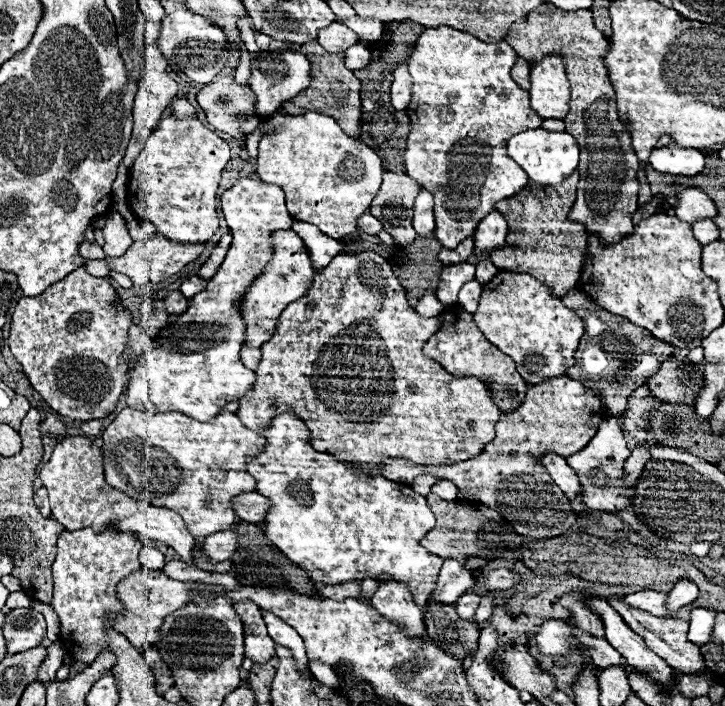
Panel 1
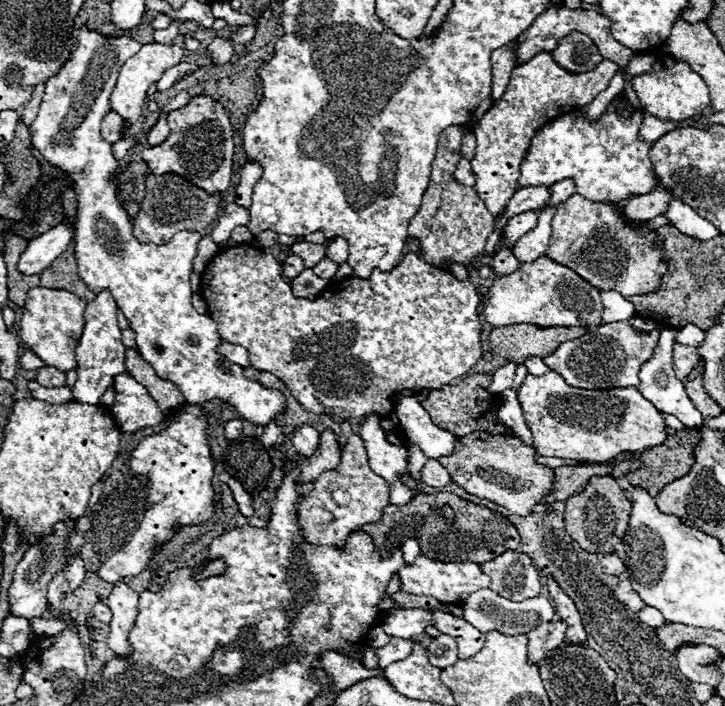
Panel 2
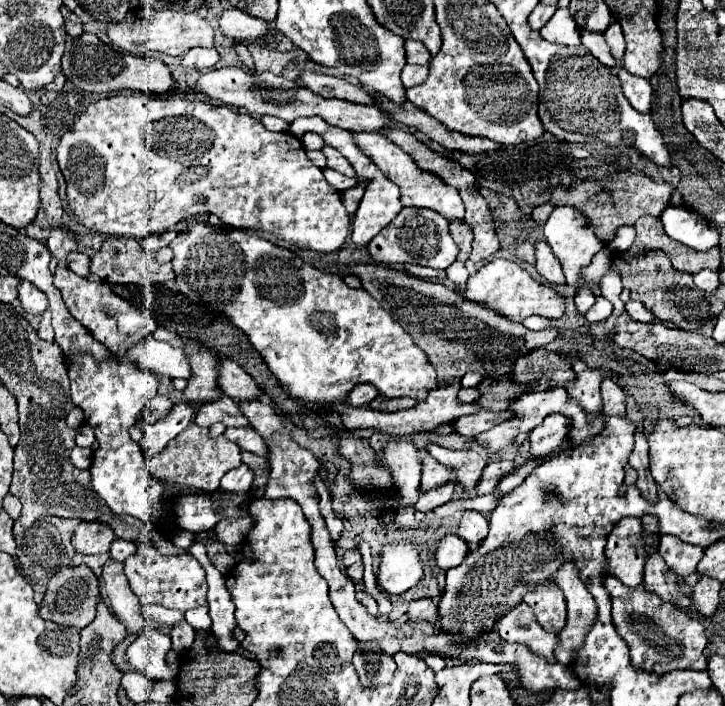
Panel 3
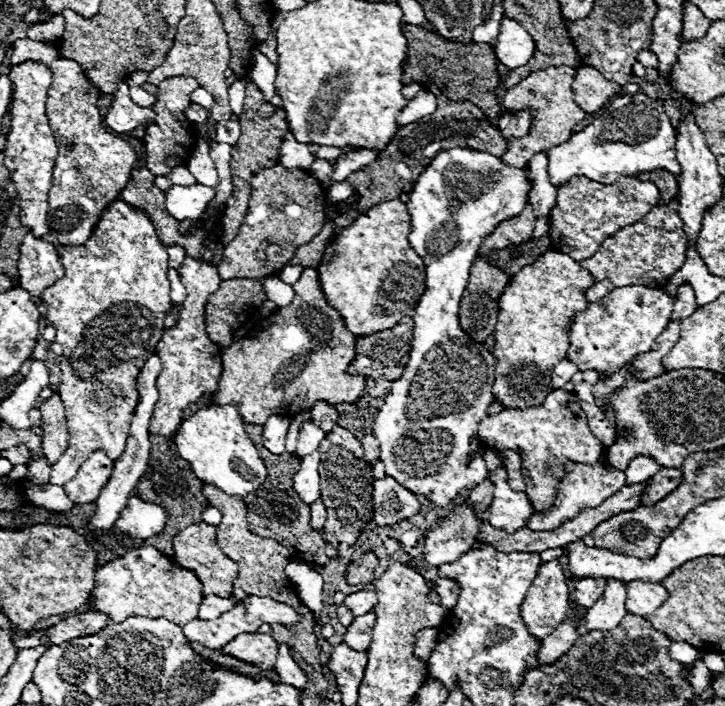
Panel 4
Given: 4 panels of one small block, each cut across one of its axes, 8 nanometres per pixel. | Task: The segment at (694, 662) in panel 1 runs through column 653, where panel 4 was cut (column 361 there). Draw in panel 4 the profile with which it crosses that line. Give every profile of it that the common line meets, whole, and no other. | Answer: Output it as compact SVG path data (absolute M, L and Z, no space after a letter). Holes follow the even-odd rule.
M370 610L370 612L366 612L366 616L354 618L354 622L348 626L348 630L344 634L344 642L358 652L366 650L368 644L372 642L374 626L376 626L376 614L374 614L374 610Z

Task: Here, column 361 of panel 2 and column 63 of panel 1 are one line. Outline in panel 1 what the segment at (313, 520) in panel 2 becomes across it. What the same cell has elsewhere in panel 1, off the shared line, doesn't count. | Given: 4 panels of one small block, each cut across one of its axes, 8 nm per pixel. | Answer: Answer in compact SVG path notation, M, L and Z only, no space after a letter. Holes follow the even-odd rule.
M66 436L58 442L48 462L42 464L38 470L38 478L42 486L50 494L52 516L66 528L66 530L82 530L92 528L96 532L104 532L110 524L122 532L140 532L156 542L164 542L174 548L184 562L192 564L192 548L196 544L194 536L184 528L182 518L166 508L152 506L150 502L140 502L128 498L124 492L110 488L104 482L102 470L102 452L92 444L86 436Z

